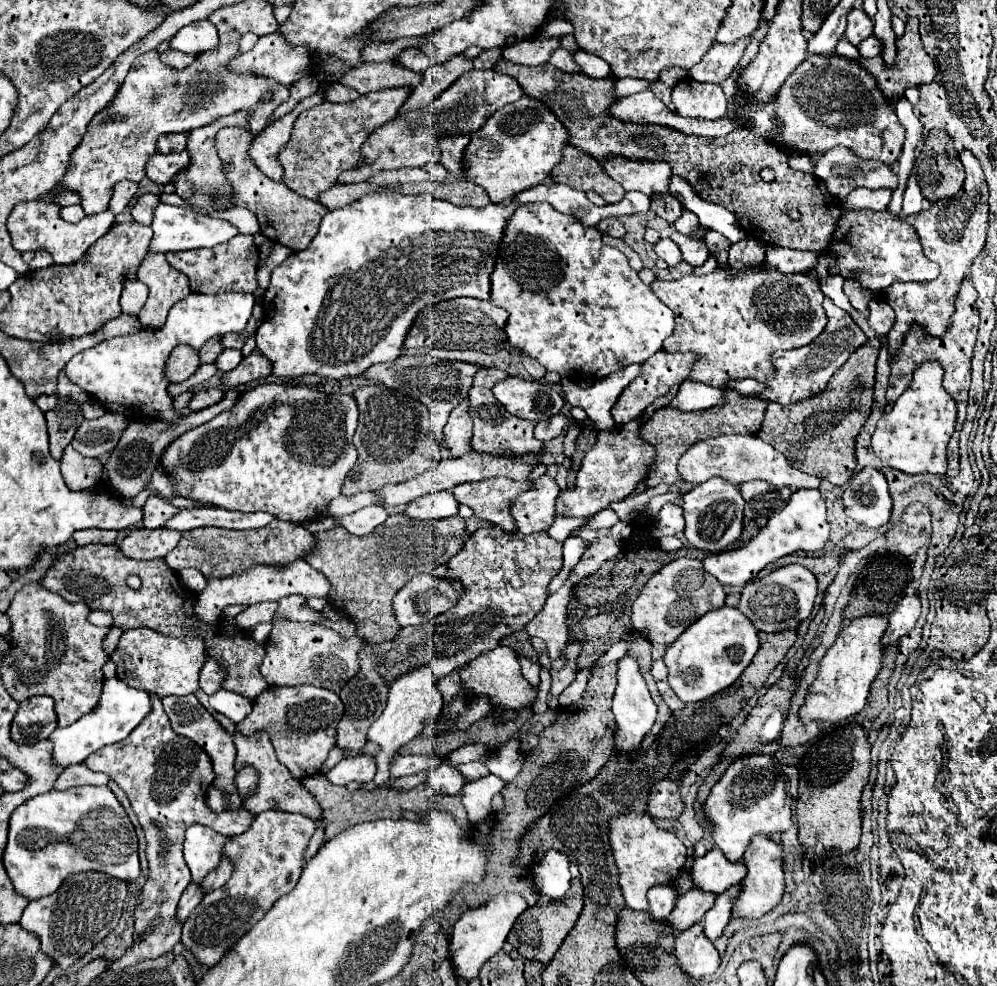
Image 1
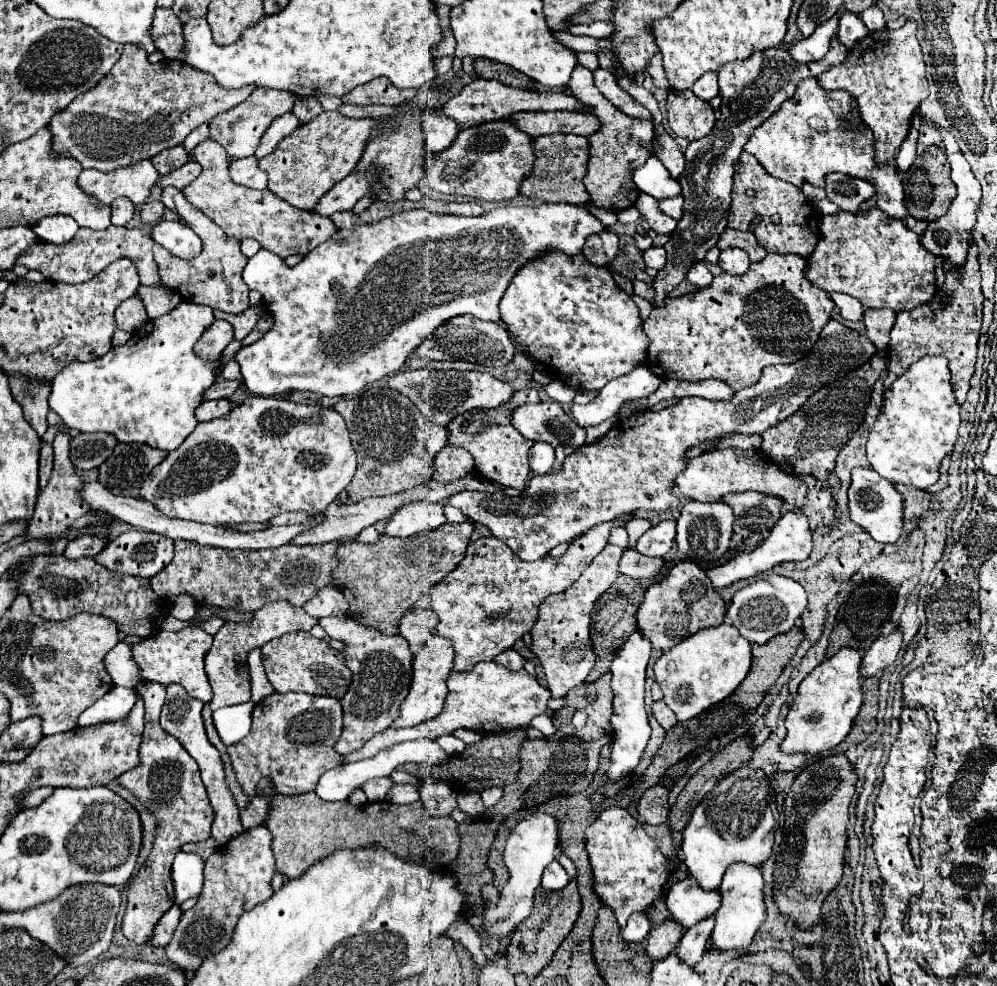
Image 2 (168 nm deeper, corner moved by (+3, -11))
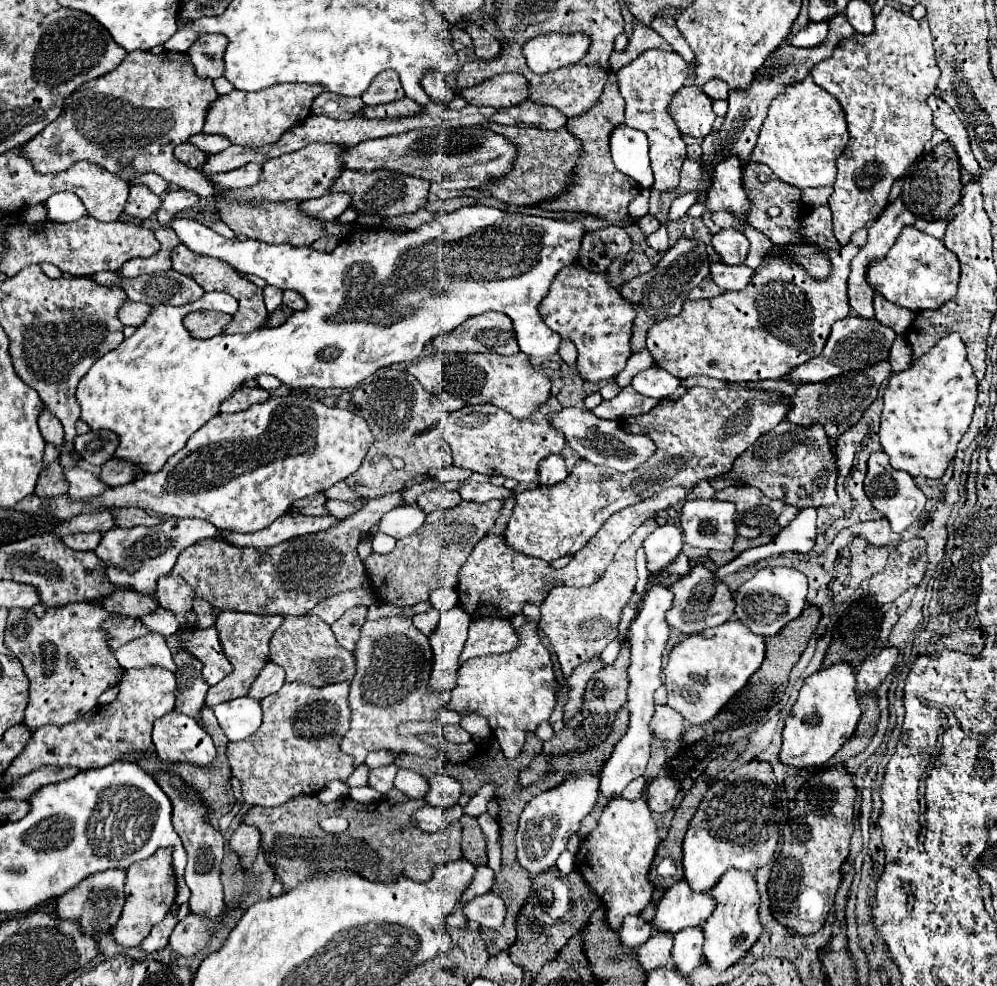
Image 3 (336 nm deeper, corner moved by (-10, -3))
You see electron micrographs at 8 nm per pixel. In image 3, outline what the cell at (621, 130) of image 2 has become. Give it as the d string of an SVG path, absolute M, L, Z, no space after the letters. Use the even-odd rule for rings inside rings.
M610 73L608 87L604 87L604 95L602 95L600 103L594 107L594 111L588 111L588 115L580 115L576 119L568 119L568 123L566 123L568 133L572 133L582 143L580 159L572 169L568 189L552 199L544 199L544 201L536 203L536 207L542 207L546 211L558 211L558 213L594 215L594 217L606 219L606 221L628 219L626 207L636 197L636 191L640 189L640 185L636 181L628 179L626 175L622 175L620 171L616 171L616 167L612 167L612 159L610 159L610 151L608 151L608 135L610 135L612 127L616 127L616 123L622 123L622 121L624 121L624 99L616 87L616 75Z

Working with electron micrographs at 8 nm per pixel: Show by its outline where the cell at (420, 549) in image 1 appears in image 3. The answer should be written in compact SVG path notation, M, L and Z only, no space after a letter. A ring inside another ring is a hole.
M492 499L484 503L462 501L458 507L444 511L444 517L436 523L422 525L414 535L398 539L396 549L388 555L372 553L366 559L366 571L372 581L372 591L380 603L392 603L398 607L416 605L428 601L430 593L440 587L456 587L460 567L476 543L494 527L504 501Z

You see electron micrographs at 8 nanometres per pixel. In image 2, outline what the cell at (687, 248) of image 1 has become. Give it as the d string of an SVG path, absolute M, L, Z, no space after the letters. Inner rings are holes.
M699 261L699 263L695 263L695 265L689 269L687 279L689 279L693 285L697 285L697 287L707 287L707 285L711 283L713 275L709 273L707 265L705 265L703 261Z

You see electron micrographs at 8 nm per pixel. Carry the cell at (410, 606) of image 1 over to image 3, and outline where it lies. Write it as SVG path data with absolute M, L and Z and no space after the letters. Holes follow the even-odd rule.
M430 607L428 611L424 611L424 613L420 613L420 615L414 615L414 617L412 617L412 623L414 623L414 627L420 629L424 635L432 635L432 631L436 629L438 617L440 617L438 609Z

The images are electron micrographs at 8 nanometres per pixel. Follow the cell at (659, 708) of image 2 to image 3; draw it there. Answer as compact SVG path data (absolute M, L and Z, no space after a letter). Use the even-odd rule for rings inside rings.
M662 705L662 707L656 707L656 713L650 721L650 731L652 731L652 735L656 735L654 739L668 743L668 741L680 739L682 723L684 723L684 719L680 719L680 715L676 715L676 711Z

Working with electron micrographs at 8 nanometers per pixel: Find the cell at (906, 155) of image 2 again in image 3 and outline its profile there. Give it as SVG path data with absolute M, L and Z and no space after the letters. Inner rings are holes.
M906 227L906 231L900 233L900 239L890 247L888 255L880 263L868 267L868 283L872 283L874 291L910 311L942 307L942 303L956 295L958 277L960 265L956 255L948 251L942 241L918 231L916 227Z

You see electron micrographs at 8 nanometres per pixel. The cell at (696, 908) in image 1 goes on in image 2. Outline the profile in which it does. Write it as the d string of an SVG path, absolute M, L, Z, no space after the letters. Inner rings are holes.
M673 919L663 921L661 925L655 925L647 937L647 941L643 941L647 953L659 961L663 957L667 957L671 951L675 951L675 947L679 945L679 939L683 937L683 927L679 927L679 923L675 923Z

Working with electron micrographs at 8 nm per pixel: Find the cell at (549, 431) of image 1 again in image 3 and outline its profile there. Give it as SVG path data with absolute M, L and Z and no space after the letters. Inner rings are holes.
M552 455L552 457L542 461L540 477L538 477L542 487L552 487L552 485L564 481L566 477L568 477L568 473L566 473L566 467L564 467L564 459L560 455Z

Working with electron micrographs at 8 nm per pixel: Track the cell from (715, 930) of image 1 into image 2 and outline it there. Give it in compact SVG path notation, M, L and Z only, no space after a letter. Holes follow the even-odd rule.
M711 915L711 917L703 919L701 923L695 923L691 929L687 929L683 939L679 941L679 949L675 949L677 955L683 961L695 965L707 953L707 949L709 949L713 927L715 927L715 919Z

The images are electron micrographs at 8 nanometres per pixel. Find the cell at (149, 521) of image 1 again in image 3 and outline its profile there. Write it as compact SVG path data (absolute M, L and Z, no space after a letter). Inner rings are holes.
M316 493L304 499L295 501L289 512L301 513L308 516L325 516L329 512L324 507L326 497L323 493Z

